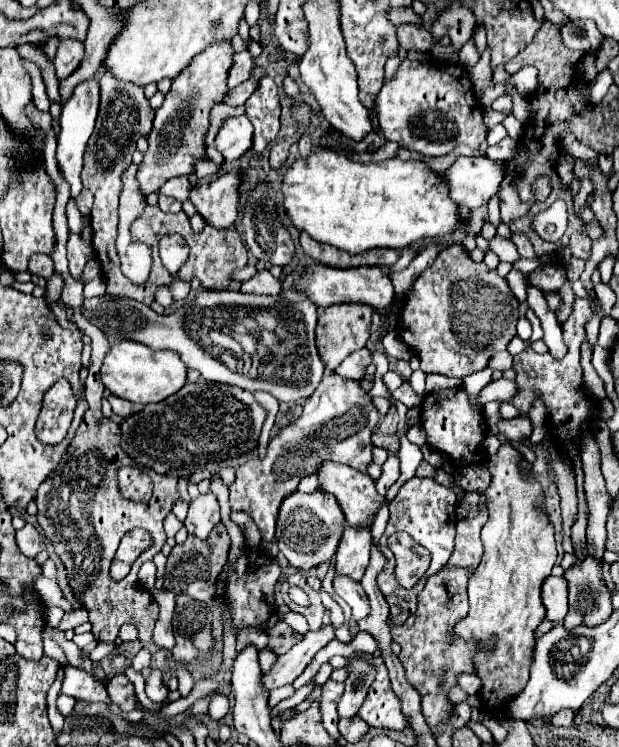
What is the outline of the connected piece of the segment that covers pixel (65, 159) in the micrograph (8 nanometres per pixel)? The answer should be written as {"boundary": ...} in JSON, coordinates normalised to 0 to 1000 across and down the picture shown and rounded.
{"boundary":[[[155,106],[145,108],[132,108],[123,114],[116,130],[100,138],[100,151],[97,151],[97,183],[94,183],[94,221],[107,237],[107,242],[115,250],[115,264],[123,266],[126,258],[132,256],[132,242],[129,242],[129,229],[132,229],[132,210],[136,210],[136,199],[139,191],[152,175],[152,165],[155,165],[155,154],[158,154],[158,143],[162,143],[162,111]]]}

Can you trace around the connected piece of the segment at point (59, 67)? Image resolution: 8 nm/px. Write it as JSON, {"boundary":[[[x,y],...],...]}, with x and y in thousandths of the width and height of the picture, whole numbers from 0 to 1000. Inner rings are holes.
{"boundary":[[[100,55],[87,76],[90,103],[94,106],[113,103],[126,92],[132,76],[136,76],[136,60],[129,60],[129,55]]]}

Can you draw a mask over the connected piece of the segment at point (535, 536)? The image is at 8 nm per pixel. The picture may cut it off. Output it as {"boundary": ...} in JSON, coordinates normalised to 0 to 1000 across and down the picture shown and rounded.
{"boundary":[[[811,596],[808,604],[785,617],[788,631],[795,633],[795,647],[782,657],[792,668],[792,695],[779,708],[782,746],[756,780],[759,821],[733,837],[733,853],[753,858],[766,855],[775,861],[801,853],[795,871],[775,869],[763,882],[769,904],[779,909],[772,933],[785,957],[814,954],[824,938],[840,930],[853,914],[863,845],[879,831],[872,786],[898,754],[895,705],[872,684],[879,671],[876,652],[859,636],[850,641],[840,639],[840,614],[843,609],[834,601]]]}

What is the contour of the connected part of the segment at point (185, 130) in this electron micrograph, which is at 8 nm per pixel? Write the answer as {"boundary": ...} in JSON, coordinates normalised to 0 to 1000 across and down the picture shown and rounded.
{"boundary":[[[355,55],[339,60],[284,108],[278,108],[275,124],[265,130],[262,143],[252,149],[246,175],[239,181],[239,202],[223,224],[223,245],[233,261],[252,258],[275,237],[313,232],[320,213],[333,213],[330,183],[339,170],[339,149],[346,141],[359,138],[368,127],[368,95],[375,90],[375,63],[372,55]]]}

